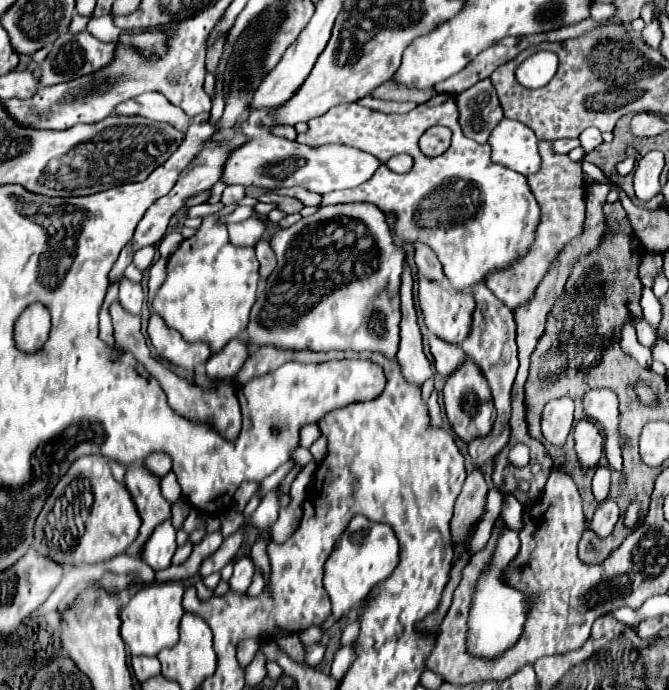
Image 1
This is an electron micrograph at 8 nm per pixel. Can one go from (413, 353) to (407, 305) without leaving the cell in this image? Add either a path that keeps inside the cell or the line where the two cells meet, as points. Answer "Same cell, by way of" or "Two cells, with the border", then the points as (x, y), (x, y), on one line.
Same cell, by way of (409, 329)

